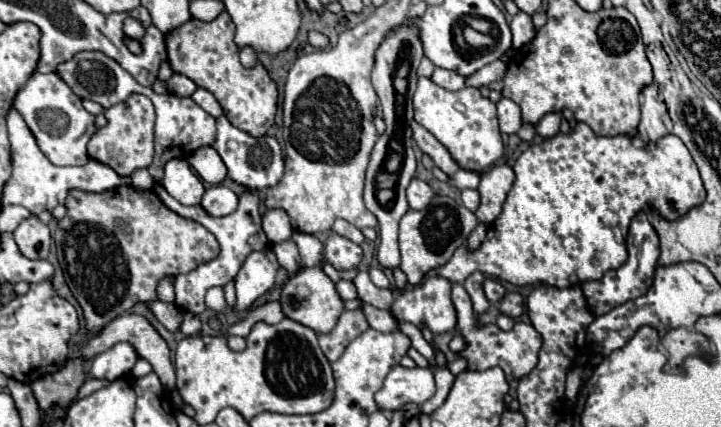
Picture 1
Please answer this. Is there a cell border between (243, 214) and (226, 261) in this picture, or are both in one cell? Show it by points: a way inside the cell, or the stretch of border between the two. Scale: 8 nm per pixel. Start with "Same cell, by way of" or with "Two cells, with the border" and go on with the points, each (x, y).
Same cell, by way of (228, 251)

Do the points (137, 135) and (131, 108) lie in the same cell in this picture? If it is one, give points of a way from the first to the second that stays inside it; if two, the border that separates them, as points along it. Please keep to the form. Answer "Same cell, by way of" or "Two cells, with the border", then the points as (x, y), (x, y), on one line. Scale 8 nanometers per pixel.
Same cell, by way of (139, 121)

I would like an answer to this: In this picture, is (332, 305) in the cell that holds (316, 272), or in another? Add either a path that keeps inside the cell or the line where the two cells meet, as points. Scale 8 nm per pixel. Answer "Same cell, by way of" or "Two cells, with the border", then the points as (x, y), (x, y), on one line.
Same cell, by way of (325, 287)

